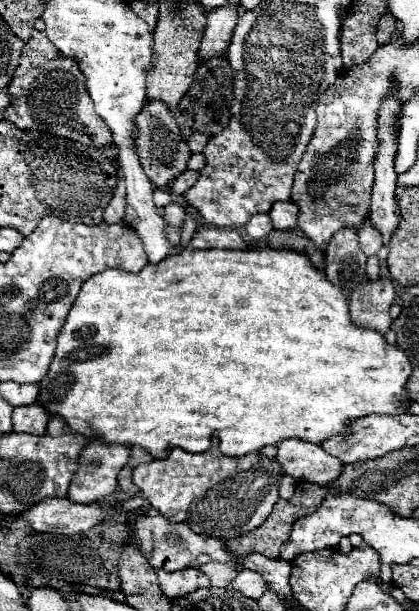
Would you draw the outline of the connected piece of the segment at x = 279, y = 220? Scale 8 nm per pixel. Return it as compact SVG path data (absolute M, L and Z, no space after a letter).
M292 201L276 203L276 205L270 209L268 215L270 215L272 225L274 225L276 231L288 231L288 229L294 229L294 227L296 227L298 207L294 207Z

